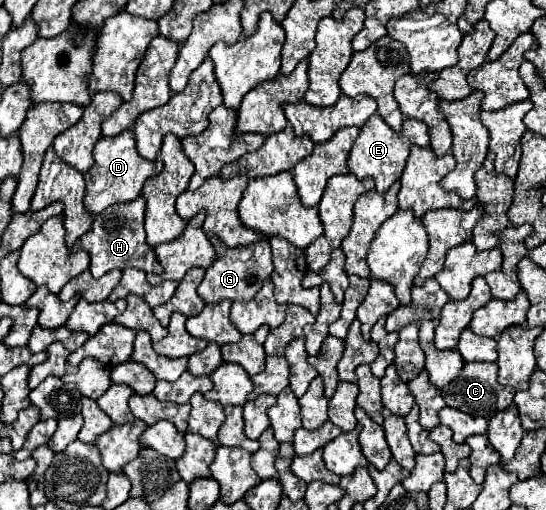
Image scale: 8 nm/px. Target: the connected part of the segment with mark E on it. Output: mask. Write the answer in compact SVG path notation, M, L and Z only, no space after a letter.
M373 114L367 124L361 128L355 144L353 144L353 150L349 154L349 170L351 174L355 174L357 178L373 178L375 180L375 190L379 194L387 192L391 188L391 184L395 180L399 180L403 168L405 168L405 162L407 162L407 156L409 156L409 150L413 144L417 146L423 146L427 148L431 142L429 138L429 132L427 132L427 126L419 120L405 120L403 122L403 130L401 132L393 132L377 114Z

